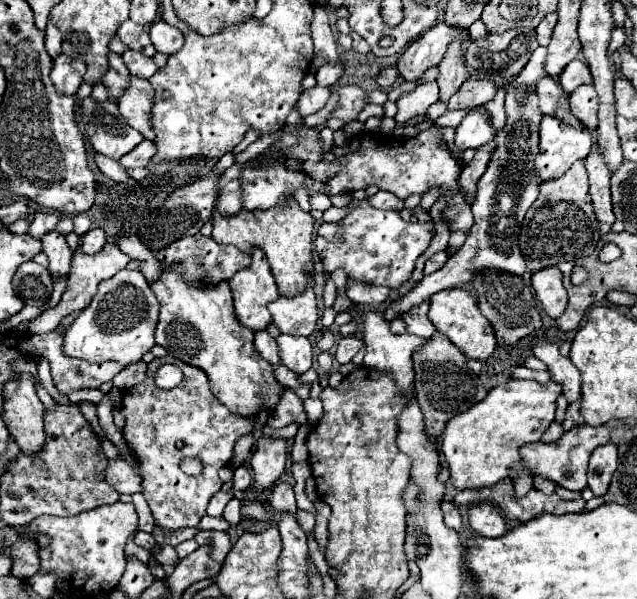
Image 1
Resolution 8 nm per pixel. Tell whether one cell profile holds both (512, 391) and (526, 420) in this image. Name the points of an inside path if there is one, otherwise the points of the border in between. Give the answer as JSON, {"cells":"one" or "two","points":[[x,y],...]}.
{"cells":"one","points":[[509,410]]}

